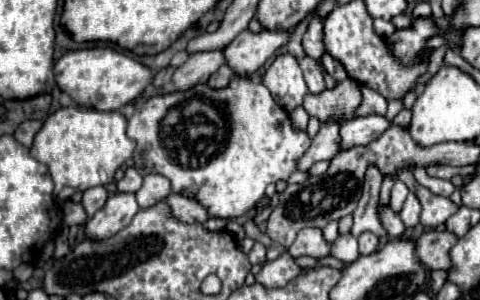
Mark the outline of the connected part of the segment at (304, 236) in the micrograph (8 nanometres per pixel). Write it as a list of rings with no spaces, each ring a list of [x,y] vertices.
[[[303,229],[299,231],[295,243],[287,249],[293,257],[301,257],[301,255],[309,255],[315,259],[323,259],[329,255],[329,247],[331,243],[327,243],[321,235],[321,229]]]

